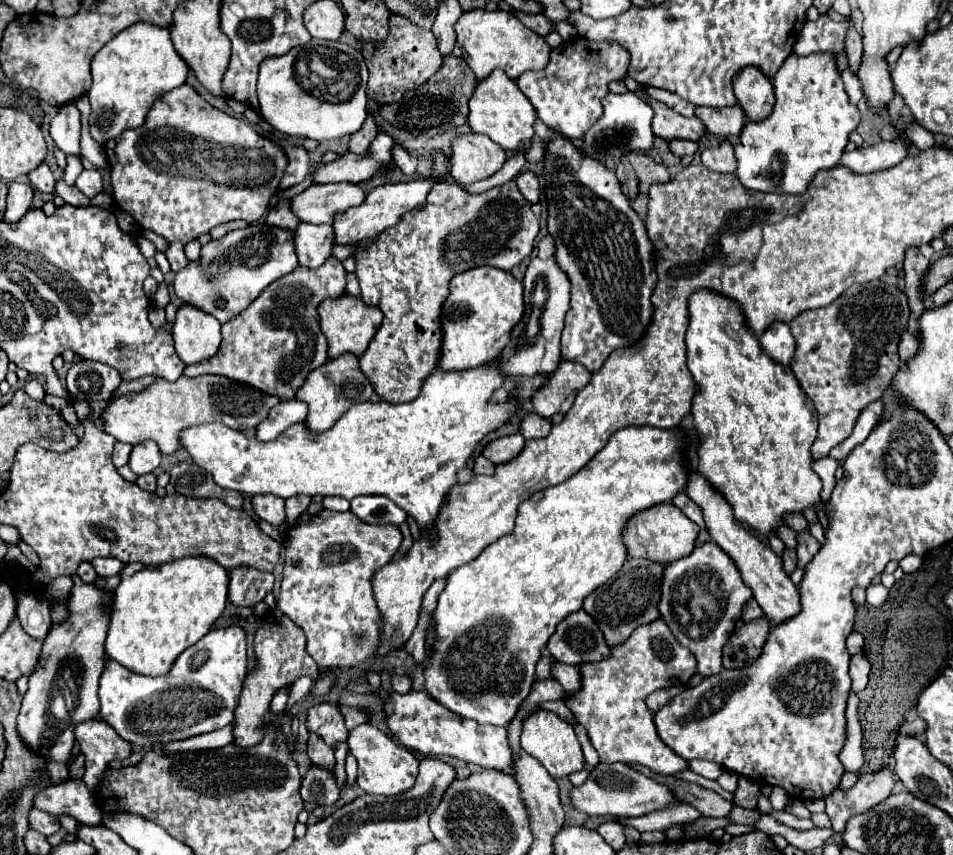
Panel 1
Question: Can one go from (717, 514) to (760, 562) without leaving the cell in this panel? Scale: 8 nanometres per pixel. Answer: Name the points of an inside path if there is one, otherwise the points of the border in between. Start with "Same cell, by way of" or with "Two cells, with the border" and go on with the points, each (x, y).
Same cell, by way of (724, 540), (748, 560)

